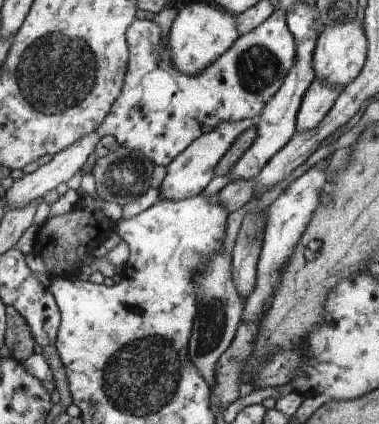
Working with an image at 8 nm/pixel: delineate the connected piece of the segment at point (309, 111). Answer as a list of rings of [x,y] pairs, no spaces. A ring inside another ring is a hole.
[[[314,79],[299,104],[295,132],[303,133],[318,126],[335,104],[335,100],[339,98],[341,90],[338,85],[331,85],[324,79]]]

